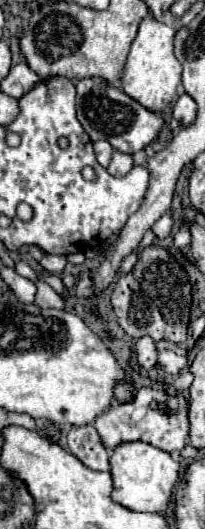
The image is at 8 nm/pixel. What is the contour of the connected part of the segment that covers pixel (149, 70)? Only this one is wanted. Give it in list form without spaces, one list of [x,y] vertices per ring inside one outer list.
[[[148,16],[140,22],[138,36],[134,38],[128,52],[122,76],[122,90],[150,112],[164,112],[176,98],[178,86],[182,84],[182,64],[176,60],[172,46],[174,32],[176,32],[174,28]]]

